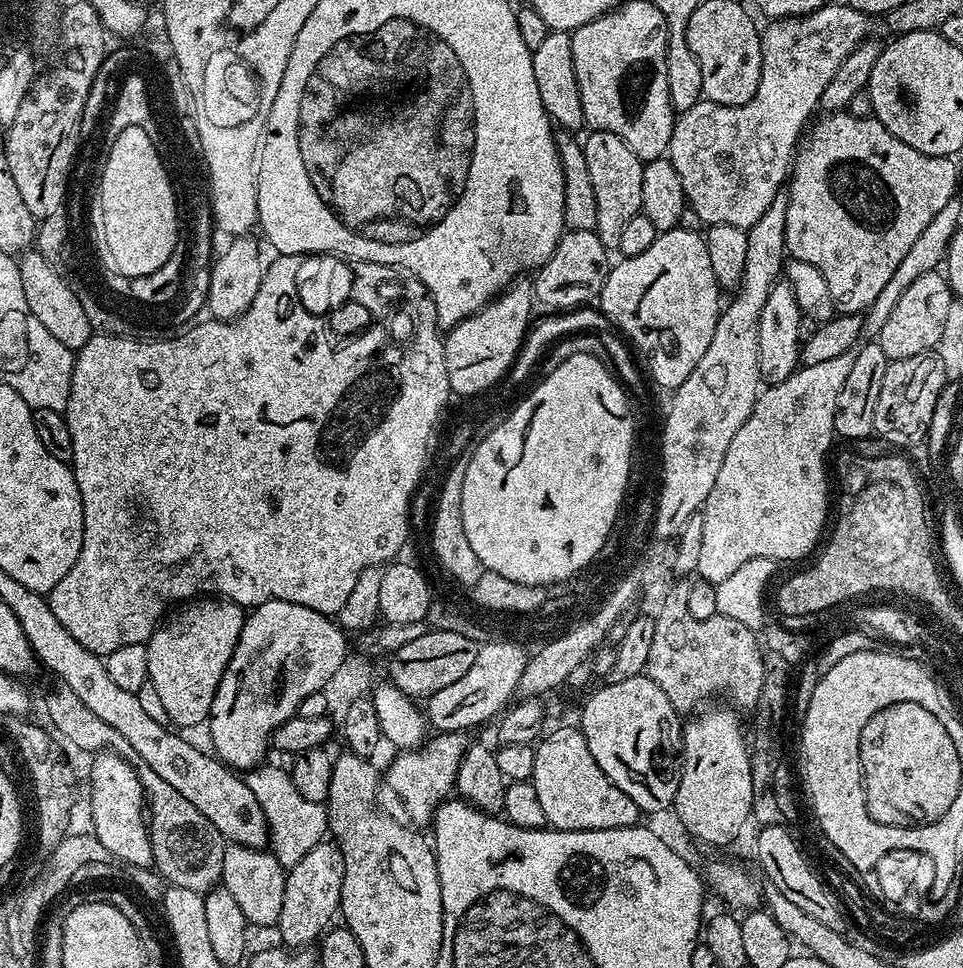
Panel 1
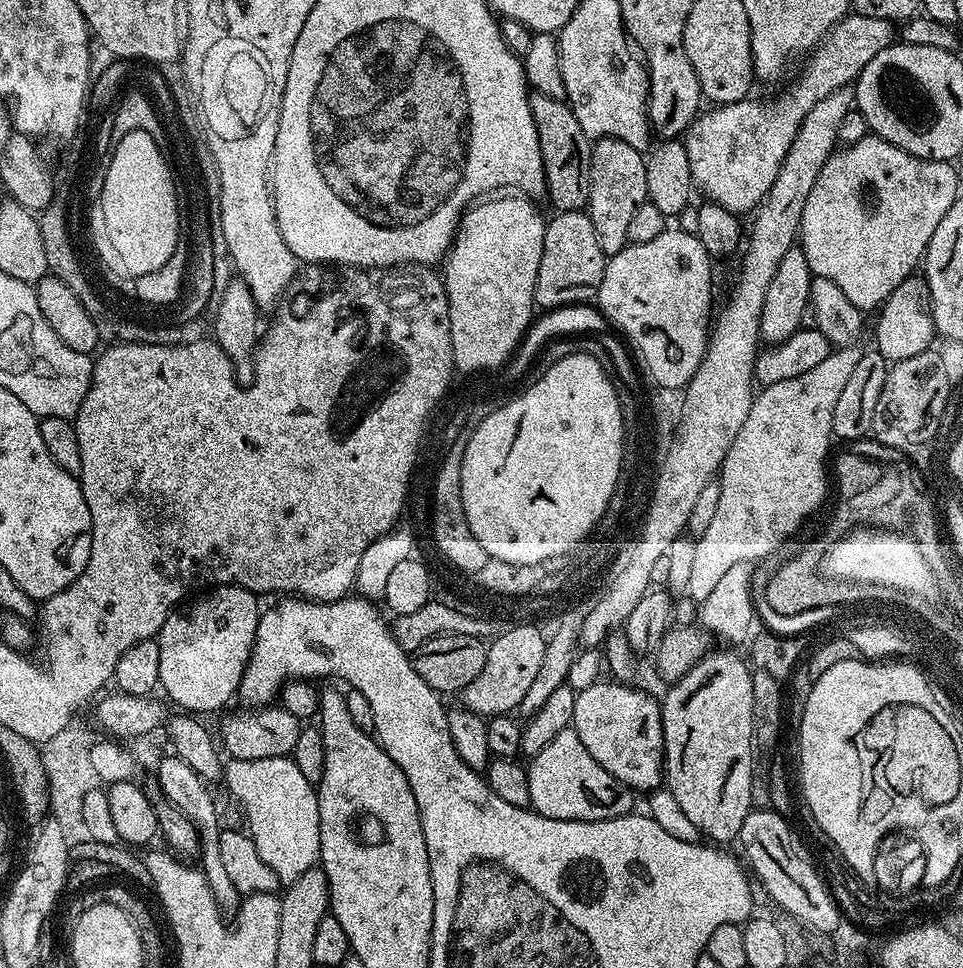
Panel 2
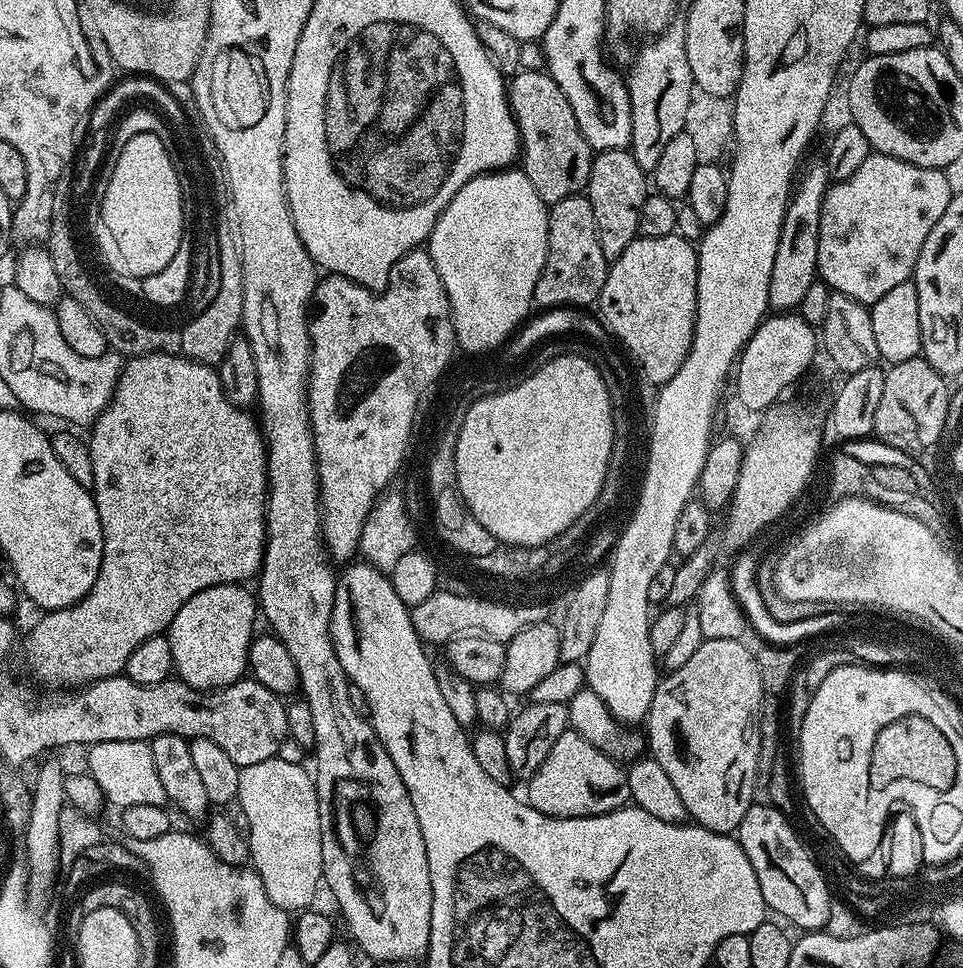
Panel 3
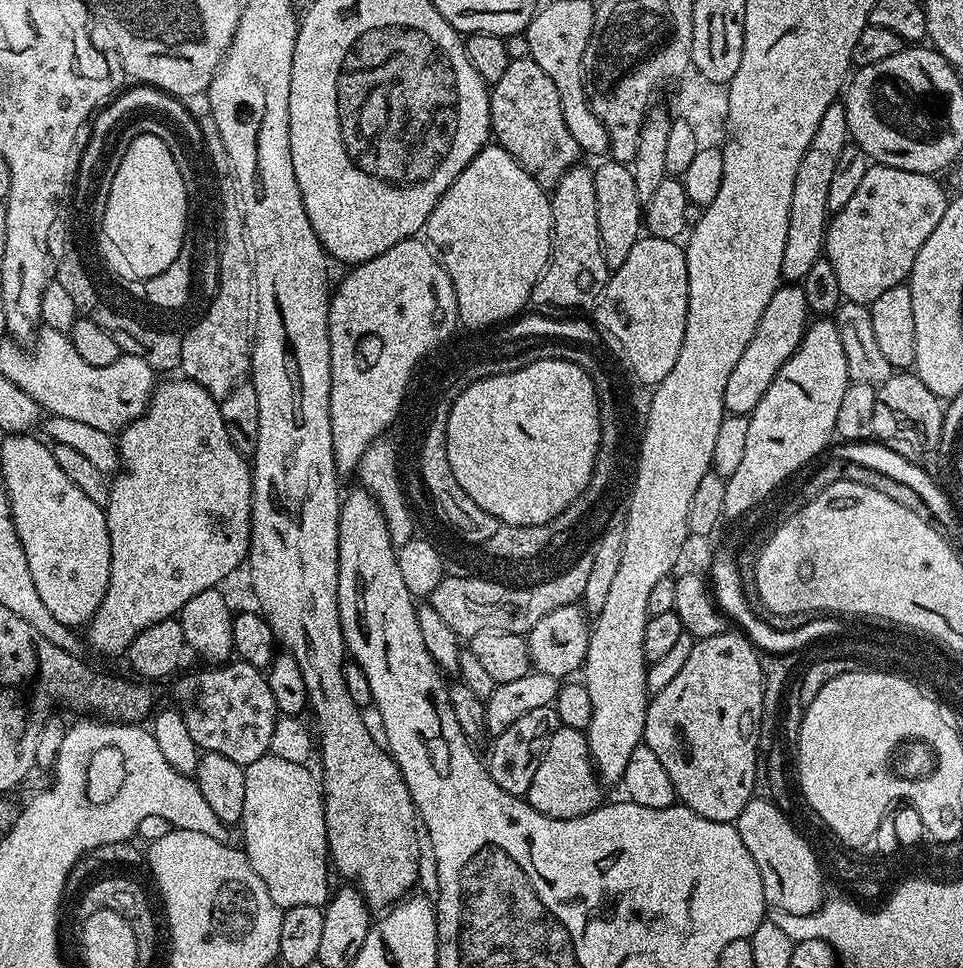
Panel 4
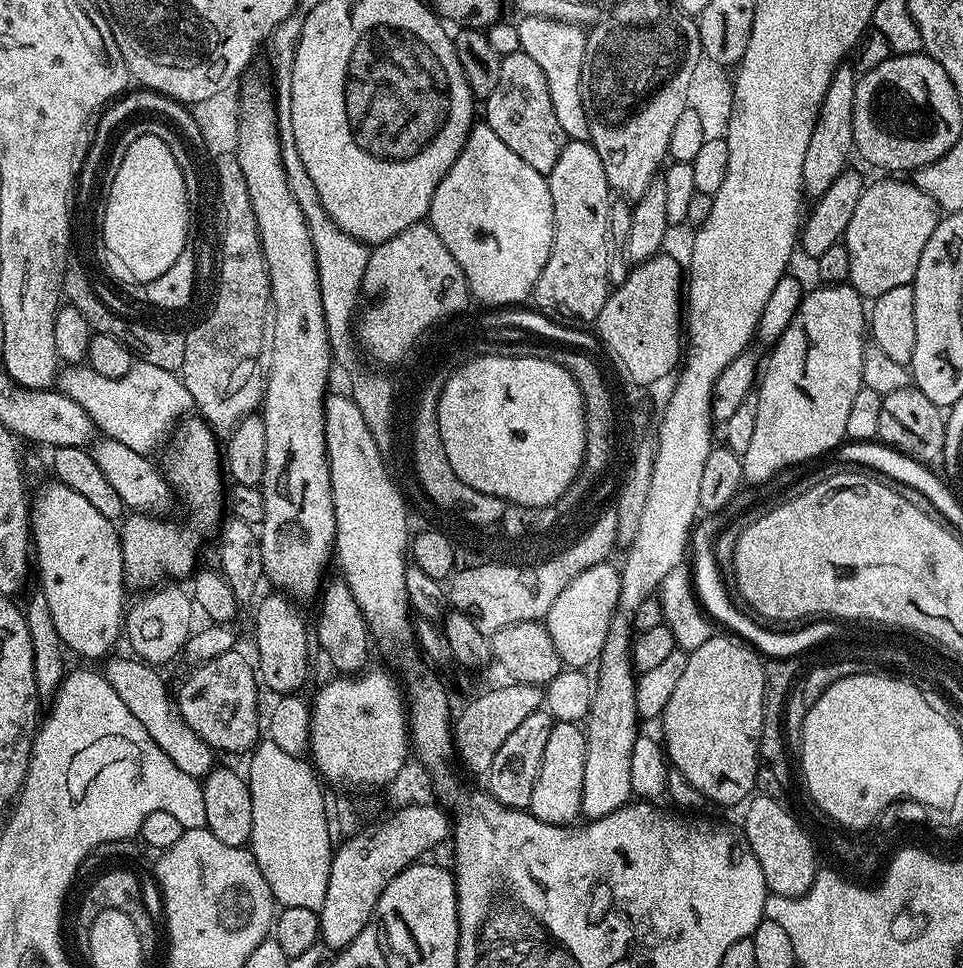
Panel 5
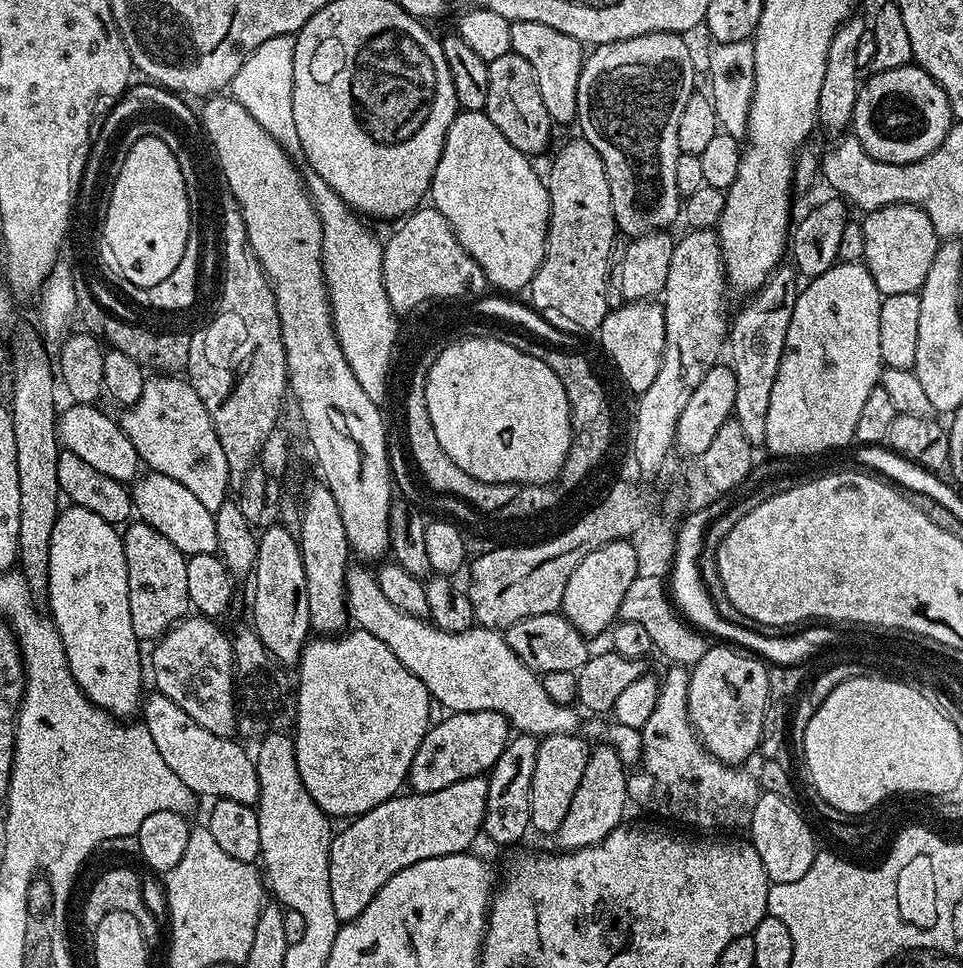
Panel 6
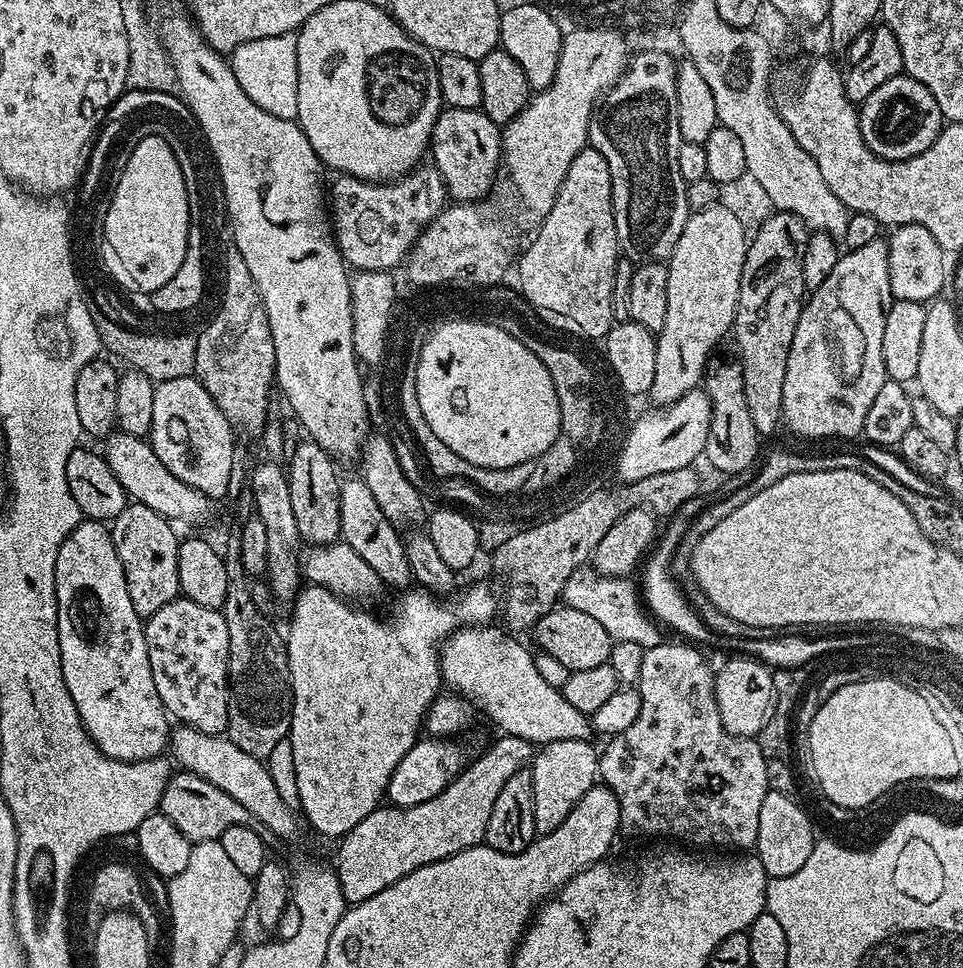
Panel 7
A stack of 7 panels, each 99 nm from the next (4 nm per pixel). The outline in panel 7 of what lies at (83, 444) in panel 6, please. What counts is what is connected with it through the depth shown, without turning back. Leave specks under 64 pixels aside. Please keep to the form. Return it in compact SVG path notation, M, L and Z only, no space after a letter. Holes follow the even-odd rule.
M116 430L107 437L106 443L108 445L102 448L104 461L110 466L110 470L114 470L114 478L122 482L135 503L150 506L150 510L162 514L170 522L181 520L184 524L200 524L211 514L213 501L202 494L202 490L182 482L182 478L174 478L174 474L170 474L170 470L162 466L158 454L154 454L147 439Z

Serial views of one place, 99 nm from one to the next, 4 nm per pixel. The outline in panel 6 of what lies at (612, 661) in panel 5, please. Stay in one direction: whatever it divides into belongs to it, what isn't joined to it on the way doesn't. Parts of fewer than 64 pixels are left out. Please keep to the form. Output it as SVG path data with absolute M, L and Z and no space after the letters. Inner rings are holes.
M601 744L601 748L593 747L589 751L586 774L582 774L582 782L578 782L578 790L574 790L574 798L570 801L570 810L566 810L566 818L562 818L562 826L558 826L554 834L554 840L560 843L561 849L601 844L615 828L621 827L623 820L620 819L628 808L628 800L630 804L629 769L611 744Z

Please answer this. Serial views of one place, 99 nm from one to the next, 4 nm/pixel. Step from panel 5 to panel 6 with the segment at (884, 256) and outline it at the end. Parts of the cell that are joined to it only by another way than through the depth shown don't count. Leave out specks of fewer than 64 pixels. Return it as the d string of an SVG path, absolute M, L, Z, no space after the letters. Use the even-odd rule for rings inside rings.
M891 204L867 213L862 223L865 232L865 254L862 260L868 265L881 297L919 293L926 276L930 274L930 262L934 262L934 254L941 246L926 213L914 204Z

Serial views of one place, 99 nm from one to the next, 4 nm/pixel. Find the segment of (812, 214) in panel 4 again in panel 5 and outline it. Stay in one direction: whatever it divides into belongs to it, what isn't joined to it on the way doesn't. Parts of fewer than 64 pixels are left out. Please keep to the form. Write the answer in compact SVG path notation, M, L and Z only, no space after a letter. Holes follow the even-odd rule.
M841 66L836 69L834 78L830 78L830 86L826 86L826 98L822 98L822 106L818 110L818 118L814 122L814 134L810 134L810 146L806 146L806 162L802 162L803 195L818 198L830 190L830 182L838 178L849 167L848 159L854 156L854 94L856 93L857 73L851 67Z

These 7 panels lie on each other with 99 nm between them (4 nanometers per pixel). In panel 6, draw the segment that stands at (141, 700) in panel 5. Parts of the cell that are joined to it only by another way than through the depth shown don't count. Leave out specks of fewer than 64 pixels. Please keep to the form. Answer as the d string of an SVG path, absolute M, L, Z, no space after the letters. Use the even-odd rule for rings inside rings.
M149 693L142 702L142 723L166 766L185 782L193 795L212 796L254 806L260 798L255 759L231 737L202 729L174 700L162 693Z

